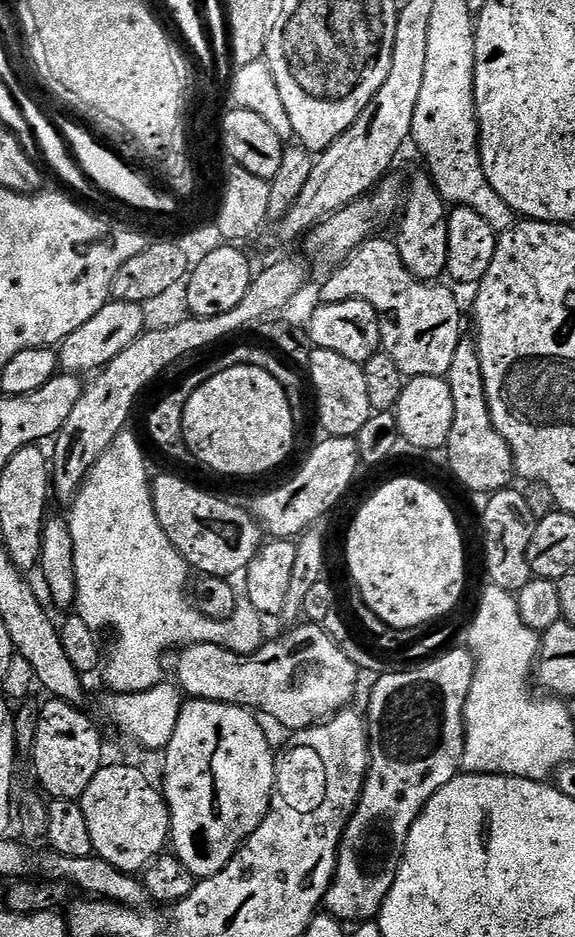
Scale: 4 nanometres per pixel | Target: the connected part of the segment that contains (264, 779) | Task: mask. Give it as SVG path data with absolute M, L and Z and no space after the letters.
M189 699L163 753L162 791L172 814L170 844L176 847L176 859L198 878L222 871L272 806L278 756L255 718L247 708Z

